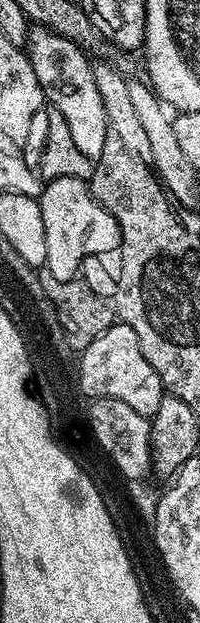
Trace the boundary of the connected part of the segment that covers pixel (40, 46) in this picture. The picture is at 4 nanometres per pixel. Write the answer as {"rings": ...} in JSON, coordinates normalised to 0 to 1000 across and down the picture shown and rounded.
{"rings":[[[200,40],[145,51],[135,87],[230,161],[315,181],[390,238],[440,255],[480,258],[515,246],[515,226],[535,220],[535,181],[515,175],[515,156],[495,156],[495,141],[475,138],[445,88],[395,71]]]}

